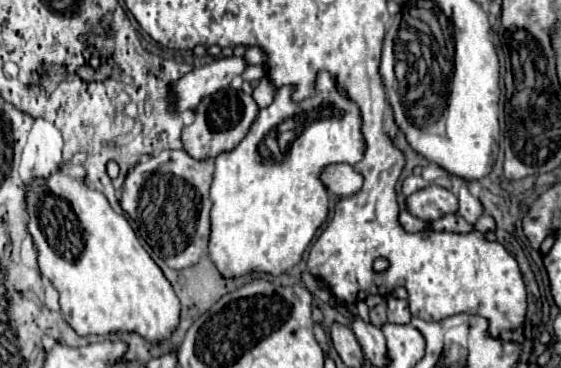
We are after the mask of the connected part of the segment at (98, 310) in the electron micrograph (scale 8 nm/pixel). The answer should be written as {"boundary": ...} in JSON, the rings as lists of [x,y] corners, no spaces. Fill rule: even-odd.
{"boundary":[[[59,170],[49,178],[35,178],[25,188],[25,210],[29,214],[27,228],[37,250],[39,270],[57,288],[61,312],[79,336],[137,332],[145,340],[159,342],[179,324],[179,298],[159,266],[139,244],[127,218],[111,208],[105,194],[89,188],[83,178],[71,178]]]}

